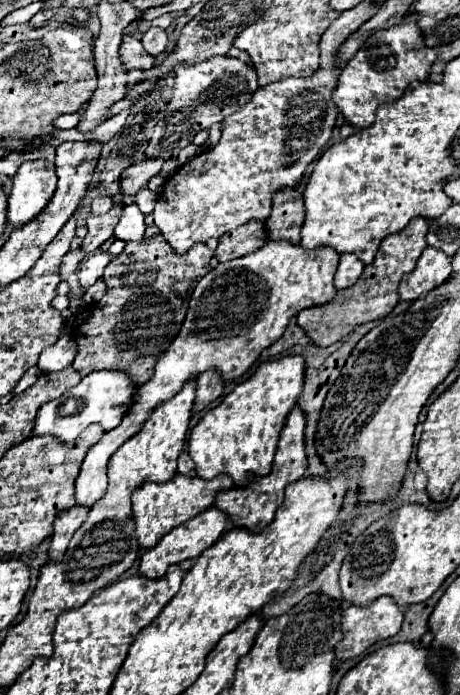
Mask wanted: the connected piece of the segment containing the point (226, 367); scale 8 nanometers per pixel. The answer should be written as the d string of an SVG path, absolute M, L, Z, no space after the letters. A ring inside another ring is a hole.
M269 239L259 251L219 263L219 267L209 271L191 295L189 311L177 339L173 339L165 355L157 361L153 377L137 389L137 405L133 405L119 427L107 431L103 439L87 451L75 483L77 503L93 507L103 497L107 489L105 465L109 457L129 437L133 437L147 415L159 403L171 399L187 379L193 379L207 369L219 369L225 383L241 377L259 357L263 347L269 347L283 335L293 315L305 307L331 301L337 291L333 287L337 263L339 255L333 247L315 247L313 251L305 251L301 245L285 243L285 239Z

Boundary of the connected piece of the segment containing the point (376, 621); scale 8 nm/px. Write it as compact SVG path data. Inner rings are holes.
M389 595L375 599L369 607L351 605L343 611L343 625L341 625L343 639L336 645L335 653L339 659L351 659L355 655L361 655L365 649L369 649L377 641L397 635L401 629L401 623L403 623L403 611L401 607L397 607L397 603L393 603L393 599L389 599Z

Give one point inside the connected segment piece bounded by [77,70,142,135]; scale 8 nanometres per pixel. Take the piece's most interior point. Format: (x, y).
(111, 89)

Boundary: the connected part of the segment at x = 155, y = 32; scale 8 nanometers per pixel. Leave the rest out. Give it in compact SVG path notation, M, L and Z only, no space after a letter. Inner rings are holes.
M151 27L149 31L143 33L141 43L143 43L143 47L145 47L145 51L147 51L149 55L157 57L157 55L163 53L165 47L167 47L167 33L165 33L163 29L159 29L159 27Z

